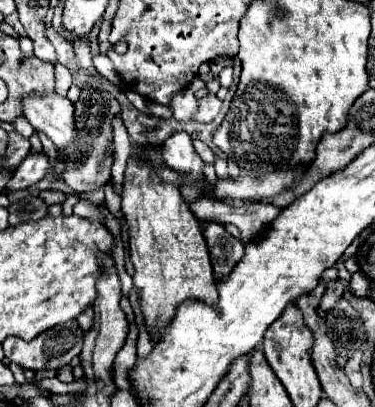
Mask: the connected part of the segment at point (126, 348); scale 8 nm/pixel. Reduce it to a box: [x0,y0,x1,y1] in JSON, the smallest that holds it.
[115,297,139,391]

